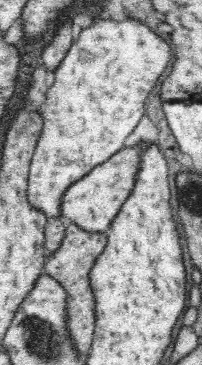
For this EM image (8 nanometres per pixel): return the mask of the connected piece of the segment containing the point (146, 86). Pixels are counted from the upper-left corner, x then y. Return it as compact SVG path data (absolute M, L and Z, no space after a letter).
M125 17L125 21L101 19L89 29L85 27L79 41L69 49L69 55L53 74L53 87L48 89L43 103L43 131L31 162L27 187L27 201L31 208L48 219L61 219L66 191L125 147L125 139L133 133L133 129L145 115L143 107L151 89L169 67L169 45L163 43L155 33L151 33L139 19L137 21L131 17Z

